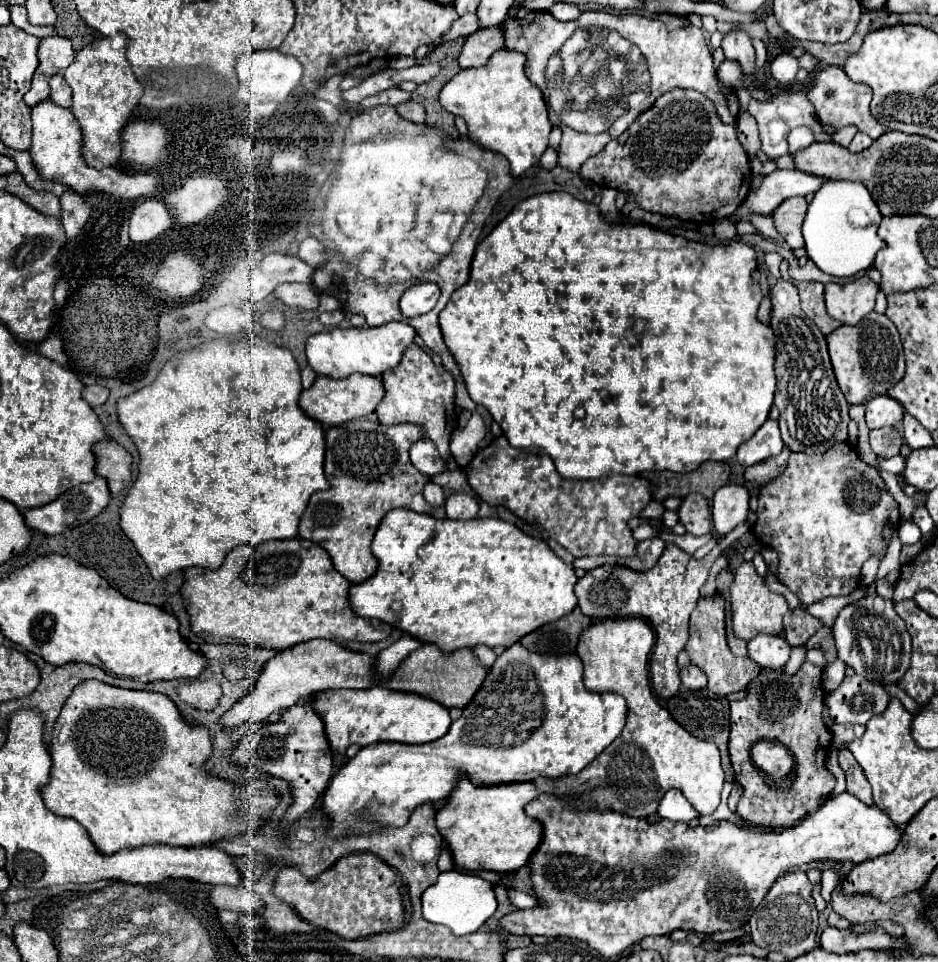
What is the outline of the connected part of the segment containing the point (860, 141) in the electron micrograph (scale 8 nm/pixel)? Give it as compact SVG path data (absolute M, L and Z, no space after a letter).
M858 132L858 134L854 136L852 144L850 144L850 150L852 150L852 152L862 152L862 150L868 148L870 144L872 144L872 138L870 138L868 134L864 134L864 132Z

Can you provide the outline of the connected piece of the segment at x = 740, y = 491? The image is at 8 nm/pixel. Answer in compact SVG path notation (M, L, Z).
M740 484L722 486L712 500L712 520L718 536L726 536L748 520L748 490Z

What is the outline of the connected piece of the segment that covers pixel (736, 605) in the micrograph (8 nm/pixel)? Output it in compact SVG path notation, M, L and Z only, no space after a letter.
M742 562L734 574L734 582L730 586L732 594L732 614L734 614L734 634L742 640L750 640L758 634L780 634L784 630L782 616L788 612L786 598L774 594L764 584L764 578L756 572L752 562Z

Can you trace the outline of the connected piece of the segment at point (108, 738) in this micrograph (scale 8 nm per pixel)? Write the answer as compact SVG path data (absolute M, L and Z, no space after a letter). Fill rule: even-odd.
M100 680L80 682L60 710L48 752L52 756L50 780L40 790L46 806L60 816L70 816L80 822L88 830L96 850L106 856L136 846L204 846L240 832L254 834L276 806L270 784L250 780L248 790L238 790L224 780L206 774L202 766L212 754L208 730L202 726L188 726L176 704L168 696L156 692L116 688ZM124 760L136 762L132 772L122 770ZM106 764L122 764L122 768L112 772Z

